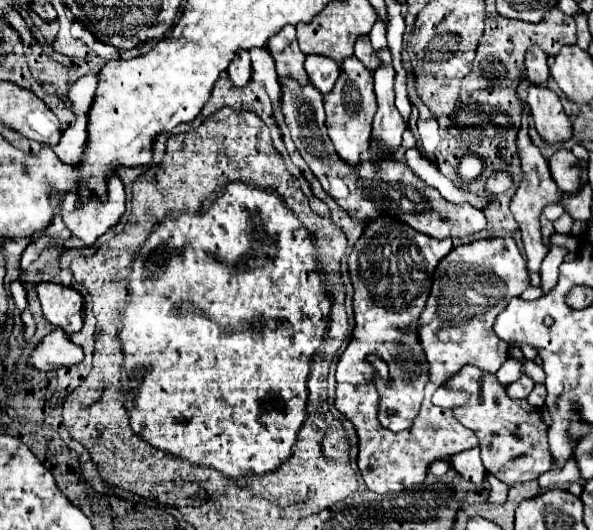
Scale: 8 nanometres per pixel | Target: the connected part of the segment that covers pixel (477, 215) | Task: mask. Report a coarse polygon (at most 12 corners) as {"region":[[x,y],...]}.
{"region":[[280,81],[298,153],[352,219],[392,217],[436,239],[486,229],[404,161],[346,165],[322,93]]}

